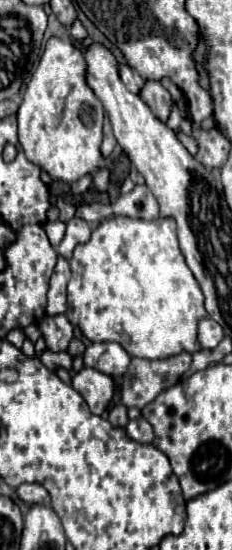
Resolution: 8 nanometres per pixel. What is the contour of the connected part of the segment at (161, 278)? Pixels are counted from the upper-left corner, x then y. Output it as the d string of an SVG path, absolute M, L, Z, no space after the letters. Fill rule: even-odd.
M111 217L99 223L91 233L91 239L73 251L71 259L73 277L67 285L69 295L69 313L75 325L91 341L117 341L131 357L143 359L165 359L179 355L181 351L197 353L201 343L197 339L197 323L207 317L203 307L201 287L191 275L183 253L179 249L175 219L159 217L155 221L129 219L129 217Z

